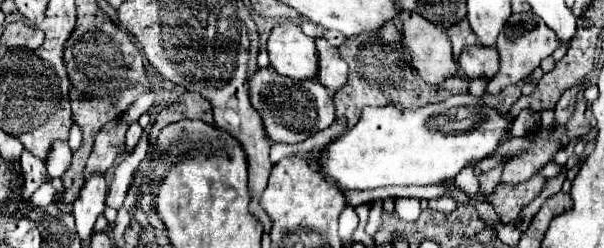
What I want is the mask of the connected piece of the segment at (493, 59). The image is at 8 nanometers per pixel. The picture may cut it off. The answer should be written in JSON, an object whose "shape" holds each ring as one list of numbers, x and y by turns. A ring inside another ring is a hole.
{"shape":[[477,44,463,50,459,66,467,78,491,80,499,70,499,56,495,48,485,48]]}

